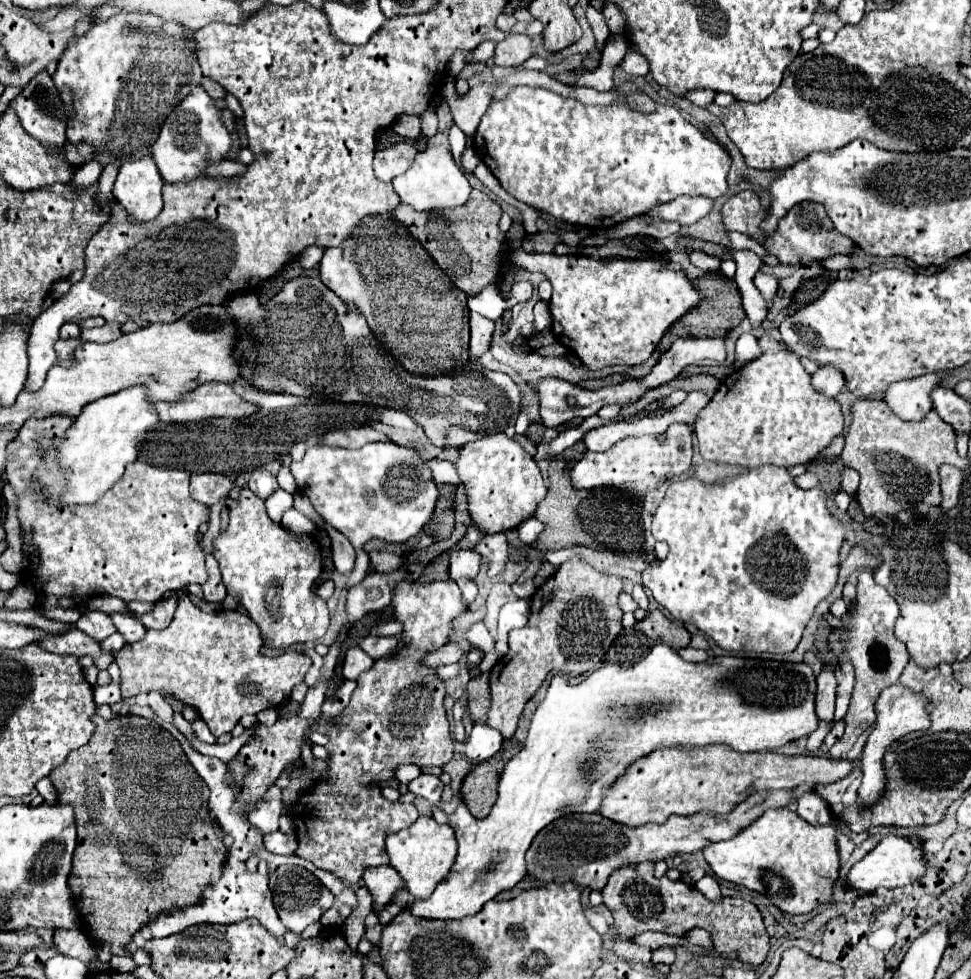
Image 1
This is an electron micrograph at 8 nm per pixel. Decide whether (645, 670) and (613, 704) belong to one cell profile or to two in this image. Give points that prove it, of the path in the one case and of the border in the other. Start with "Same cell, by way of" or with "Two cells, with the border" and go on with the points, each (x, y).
Same cell, by way of (627, 685)

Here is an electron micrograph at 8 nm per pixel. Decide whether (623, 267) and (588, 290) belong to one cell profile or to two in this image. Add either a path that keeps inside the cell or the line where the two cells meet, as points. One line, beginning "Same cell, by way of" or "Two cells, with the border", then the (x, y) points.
Same cell, by way of (592, 288)

